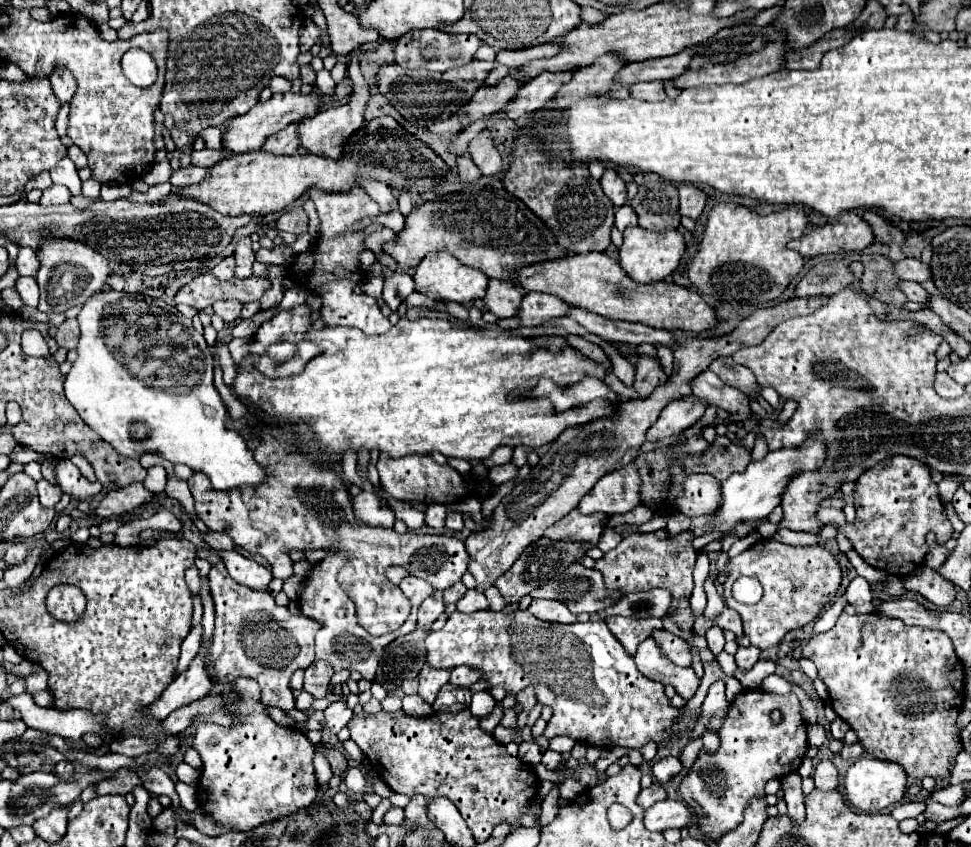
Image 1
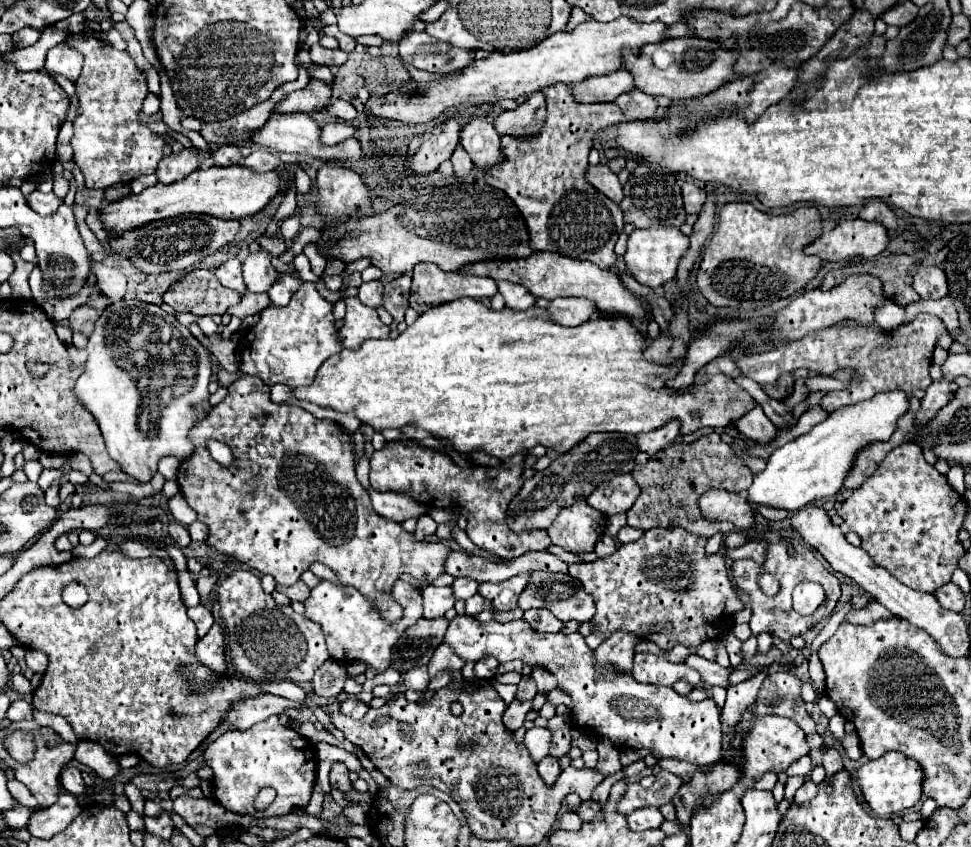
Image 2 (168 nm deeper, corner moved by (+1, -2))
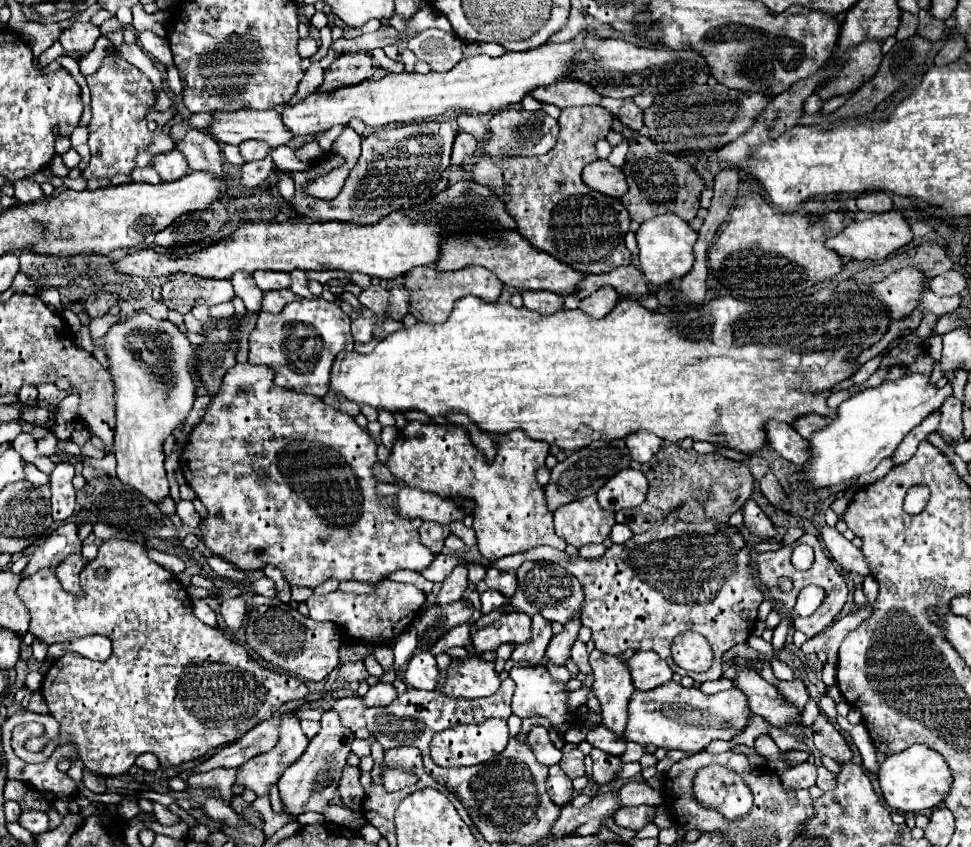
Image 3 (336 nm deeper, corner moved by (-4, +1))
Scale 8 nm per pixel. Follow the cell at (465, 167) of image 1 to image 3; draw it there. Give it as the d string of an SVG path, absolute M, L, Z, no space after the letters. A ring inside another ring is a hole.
M459 132L457 138L455 138L455 144L453 144L453 154L451 154L451 162L453 164L463 164L467 162L473 154L475 154L475 146L477 146L477 140L467 134L467 132Z

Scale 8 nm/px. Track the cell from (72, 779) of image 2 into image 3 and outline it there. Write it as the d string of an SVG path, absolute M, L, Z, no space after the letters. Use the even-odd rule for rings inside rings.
M83 770L83 782L91 792L107 792L105 786L105 778L101 778L99 774L93 774L91 770Z

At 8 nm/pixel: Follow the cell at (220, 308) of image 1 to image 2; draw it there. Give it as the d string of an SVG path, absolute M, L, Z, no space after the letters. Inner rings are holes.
M246 293L238 305L228 309L228 315L244 319L248 315L254 315L254 313L266 309L268 305L270 305L270 299L266 293Z

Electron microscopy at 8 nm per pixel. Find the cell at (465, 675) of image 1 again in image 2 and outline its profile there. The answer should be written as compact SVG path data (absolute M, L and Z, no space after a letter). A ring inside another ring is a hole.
M486 657L486 659L480 659L474 663L474 673L478 679L490 679L496 675L496 669L498 669L498 661L494 657Z

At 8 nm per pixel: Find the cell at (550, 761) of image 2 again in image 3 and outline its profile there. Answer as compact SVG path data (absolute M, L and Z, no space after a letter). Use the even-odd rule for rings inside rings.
M551 766L549 768L549 778L547 778L547 792L551 800L557 806L567 806L573 798L573 786L571 778L561 770L561 766Z

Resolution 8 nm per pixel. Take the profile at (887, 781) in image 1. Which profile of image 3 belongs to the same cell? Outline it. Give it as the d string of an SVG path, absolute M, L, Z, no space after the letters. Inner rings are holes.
M915 744L899 754L887 756L887 760L879 768L877 778L885 802L899 812L921 812L921 810L937 808L939 804L943 804L943 798L947 798L953 780L951 770L947 762L941 758L941 754L937 754L935 750L923 744Z

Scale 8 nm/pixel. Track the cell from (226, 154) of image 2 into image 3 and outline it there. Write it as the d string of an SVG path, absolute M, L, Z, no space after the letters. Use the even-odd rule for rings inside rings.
M247 140L247 142L243 142L243 144L239 146L239 150L241 150L241 156L243 156L243 158L249 162L249 160L261 160L261 158L269 156L273 148L265 146L265 142Z

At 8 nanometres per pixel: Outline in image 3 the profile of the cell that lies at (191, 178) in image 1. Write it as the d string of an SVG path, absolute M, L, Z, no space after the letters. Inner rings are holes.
M171 150L169 154L159 154L157 158L153 158L153 168L165 182L179 180L189 172L187 160L179 150Z

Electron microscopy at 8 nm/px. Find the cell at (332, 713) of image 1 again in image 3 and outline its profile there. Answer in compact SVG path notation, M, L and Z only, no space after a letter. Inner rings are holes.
M375 684L369 688L369 692L363 696L363 702L367 706L389 706L389 702L393 702L397 698L397 690L393 688L393 684Z

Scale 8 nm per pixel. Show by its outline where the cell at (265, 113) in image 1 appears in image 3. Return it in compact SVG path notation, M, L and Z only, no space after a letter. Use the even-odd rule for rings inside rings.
M345 52L335 58L335 62L325 70L325 82L319 90L335 90L341 86L353 86L365 82L373 76L373 58L367 52Z

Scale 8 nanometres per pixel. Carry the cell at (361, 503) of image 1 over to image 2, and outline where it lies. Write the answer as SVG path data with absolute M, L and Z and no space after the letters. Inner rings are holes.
M370 491L370 499L372 499L372 507L378 515L382 515L384 519L402 523L410 517L420 517L426 513L426 507L416 503L412 497L406 495L398 495L398 493L380 493L380 491Z

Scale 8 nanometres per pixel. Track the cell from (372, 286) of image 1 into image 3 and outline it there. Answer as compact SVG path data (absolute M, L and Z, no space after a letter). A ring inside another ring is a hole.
M369 286L359 294L361 306L373 310L373 312L383 312L387 314L387 302L389 302L389 292L381 286Z

